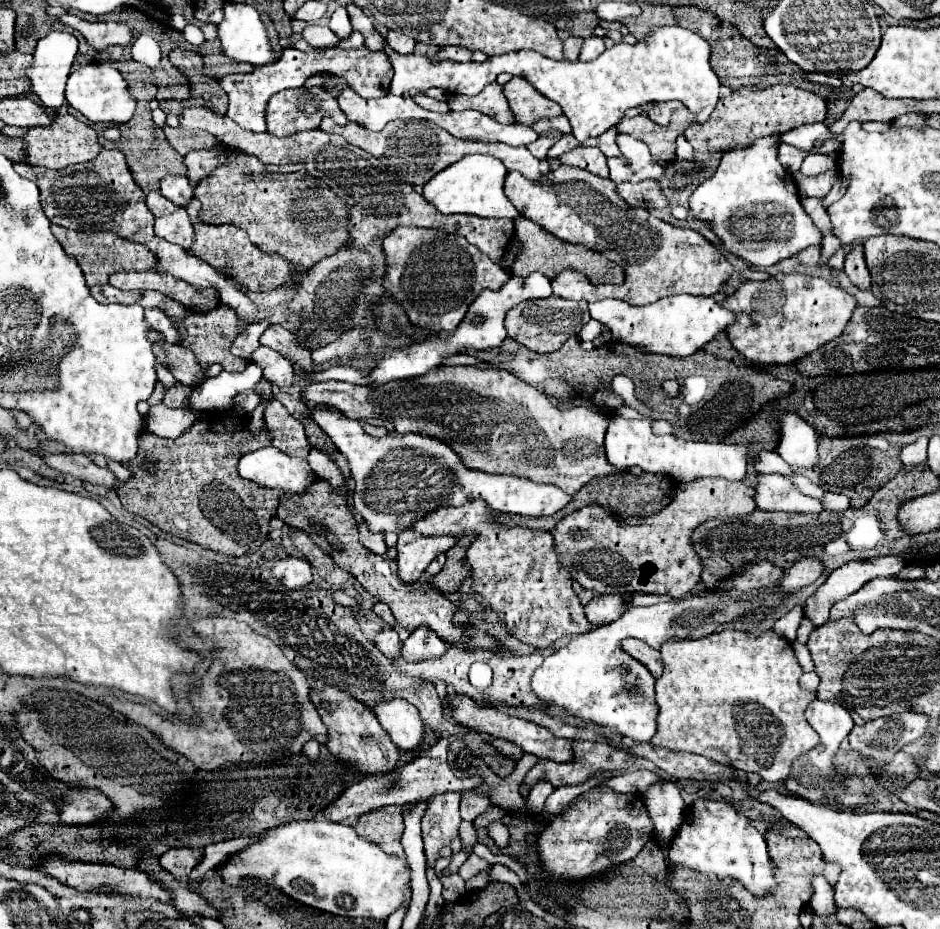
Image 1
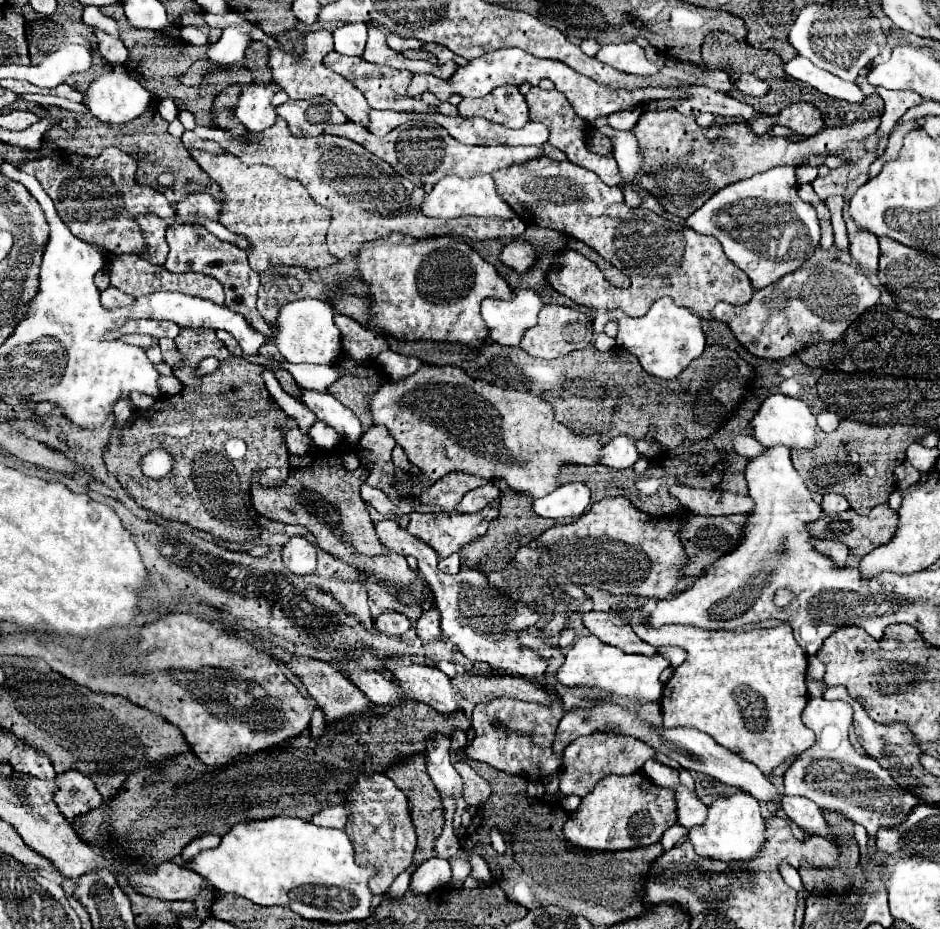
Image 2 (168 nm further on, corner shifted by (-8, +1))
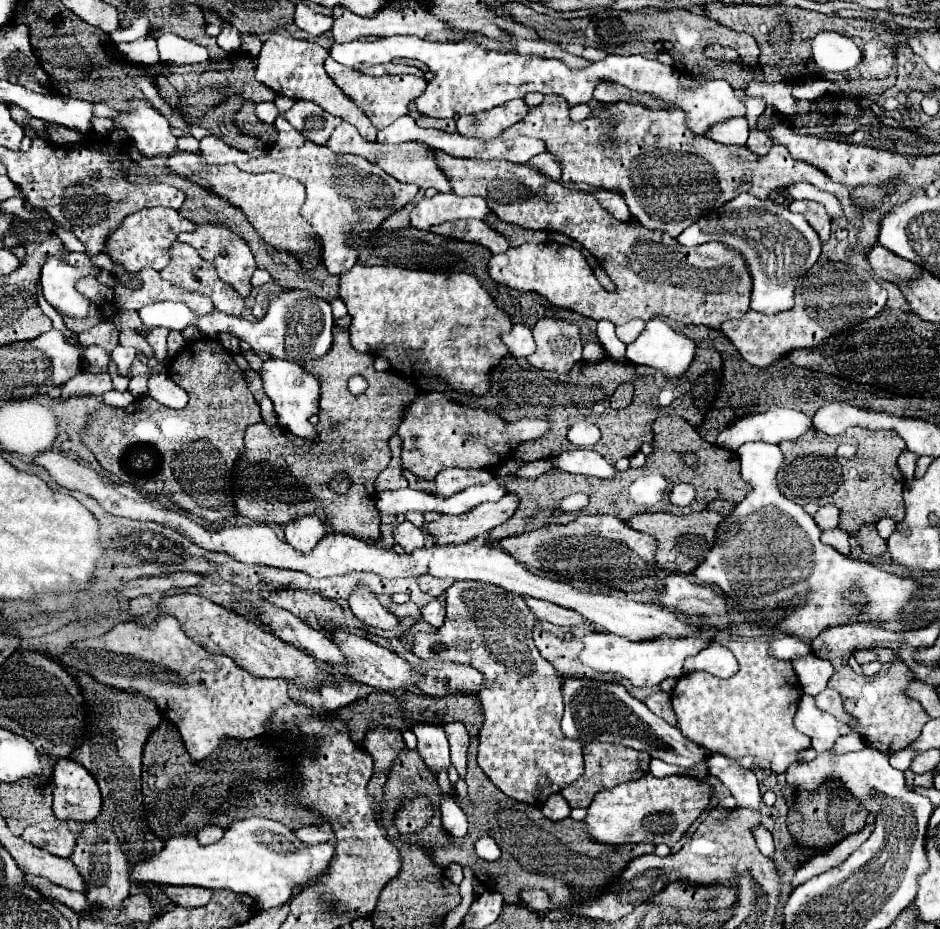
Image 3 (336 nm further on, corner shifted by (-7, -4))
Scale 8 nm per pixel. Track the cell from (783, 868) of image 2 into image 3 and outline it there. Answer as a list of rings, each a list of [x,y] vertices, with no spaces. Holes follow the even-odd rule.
[[[762,825],[754,827],[752,831],[754,831],[754,837],[756,837],[756,841],[758,841],[758,847],[760,847],[762,855],[772,857],[772,853],[774,853],[774,841],[772,841],[770,831],[768,831],[766,827],[762,827]]]

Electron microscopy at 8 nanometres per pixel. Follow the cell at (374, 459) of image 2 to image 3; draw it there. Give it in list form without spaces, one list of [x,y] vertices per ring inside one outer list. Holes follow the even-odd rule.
[[[398,435],[390,437],[390,451],[392,451],[392,459],[390,459],[390,465],[378,475],[376,483],[374,483],[374,489],[380,493],[380,491],[398,491],[398,489],[404,489],[408,487],[408,481],[402,477],[402,461],[400,461],[400,449],[402,449],[402,441]]]

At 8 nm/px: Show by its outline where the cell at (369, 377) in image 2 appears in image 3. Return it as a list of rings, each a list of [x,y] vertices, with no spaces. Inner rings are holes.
[[[334,326],[334,343],[332,349],[318,361],[310,361],[304,365],[304,369],[318,377],[320,381],[320,421],[316,429],[320,431],[318,439],[300,439],[286,431],[284,427],[268,427],[264,423],[250,425],[246,429],[244,437],[244,455],[238,459],[234,469],[234,505],[240,515],[258,521],[258,523],[276,523],[284,525],[288,519],[298,519],[300,515],[320,515],[324,523],[328,523],[332,533],[344,533],[352,535],[362,541],[380,541],[380,513],[374,507],[374,481],[378,473],[382,473],[388,467],[390,461],[390,449],[388,439],[396,433],[400,419],[402,419],[402,407],[412,401],[412,397],[418,393],[416,385],[408,383],[406,379],[394,375],[392,371],[376,371],[374,369],[374,357],[364,355],[356,351],[350,345],[348,329],[340,329]],[[354,375],[362,375],[368,381],[368,389],[360,395],[352,395],[348,391],[348,379]],[[346,475],[350,479],[350,487],[346,493],[337,494],[330,489],[330,479]]]

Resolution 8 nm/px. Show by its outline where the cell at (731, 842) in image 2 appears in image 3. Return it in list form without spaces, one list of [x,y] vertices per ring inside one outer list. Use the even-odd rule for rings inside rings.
[[[712,753],[708,759],[710,775],[718,775],[718,779],[730,789],[732,797],[736,799],[736,809],[760,809],[762,795],[758,791],[758,779],[754,771],[748,771],[720,753]]]

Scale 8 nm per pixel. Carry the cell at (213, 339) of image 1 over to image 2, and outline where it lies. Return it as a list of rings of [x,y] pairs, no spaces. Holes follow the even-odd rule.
[[[183,328],[175,338],[175,344],[183,356],[183,360],[177,366],[173,366],[173,374],[183,384],[181,394],[171,398],[161,396],[149,410],[135,408],[121,430],[113,426],[109,444],[105,446],[103,452],[103,460],[107,464],[107,470],[117,476],[119,484],[133,496],[133,500],[139,506],[157,512],[167,520],[179,520],[197,530],[205,530],[213,536],[219,536],[223,540],[243,544],[259,534],[259,524],[255,520],[257,512],[251,506],[251,494],[249,494],[251,482],[259,482],[263,486],[279,486],[285,482],[289,474],[287,472],[289,452],[285,446],[283,432],[279,428],[279,424],[285,424],[287,414],[283,414],[281,408],[271,402],[271,396],[261,378],[263,366],[255,366],[243,358],[233,356],[225,348],[225,344],[215,336],[215,330]],[[209,356],[215,356],[221,366],[203,378],[195,378],[193,374],[199,362]],[[151,450],[165,450],[173,458],[171,472],[159,480],[147,478],[141,472],[141,458]]]

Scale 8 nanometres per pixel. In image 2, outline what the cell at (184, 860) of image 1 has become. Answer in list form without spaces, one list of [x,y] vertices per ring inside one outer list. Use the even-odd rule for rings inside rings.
[[[203,834],[203,836],[195,838],[189,846],[185,846],[185,850],[181,852],[181,858],[183,858],[183,860],[191,860],[191,858],[193,858],[193,856],[197,856],[201,850],[217,848],[217,846],[219,846],[219,842],[221,842],[221,838],[219,838],[219,836],[215,836],[215,834]]]

